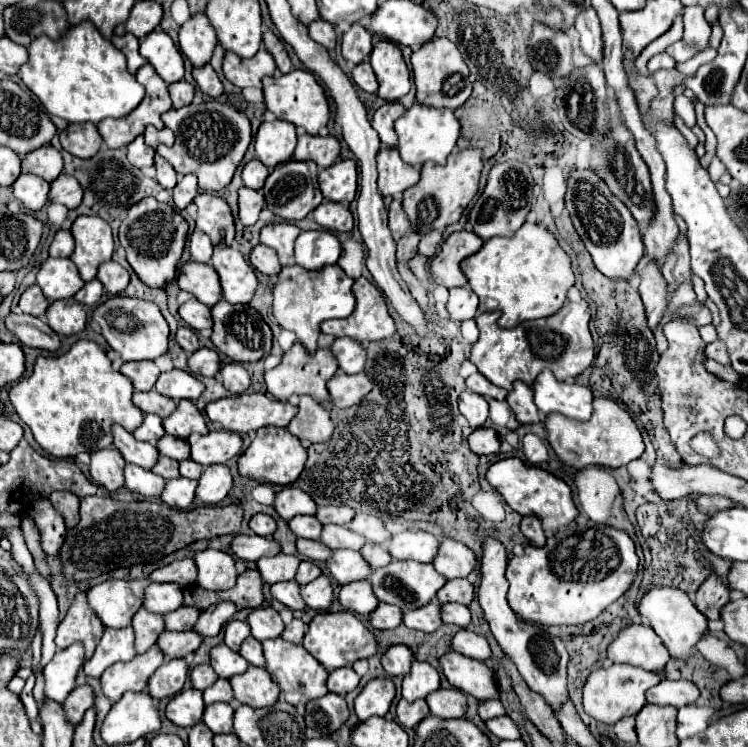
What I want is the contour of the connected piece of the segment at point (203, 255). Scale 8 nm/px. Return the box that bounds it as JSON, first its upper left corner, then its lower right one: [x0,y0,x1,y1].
[189,229,213,263]

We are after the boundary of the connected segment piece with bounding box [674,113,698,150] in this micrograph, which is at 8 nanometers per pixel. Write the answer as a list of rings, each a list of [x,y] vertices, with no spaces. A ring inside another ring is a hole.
[[[674,113],[674,124],[677,129],[682,133],[682,135],[686,138],[691,149],[695,150],[698,144],[698,139],[696,135],[692,132],[692,129],[688,128],[684,124],[683,120],[676,113]]]

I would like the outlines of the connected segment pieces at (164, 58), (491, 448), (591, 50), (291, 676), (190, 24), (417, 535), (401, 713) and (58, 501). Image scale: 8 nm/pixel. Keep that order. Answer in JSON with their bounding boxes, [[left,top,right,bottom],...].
[[141,31,183,83],[469,427,501,455],[575,7,603,63],[263,637,329,705],[179,13,217,67],[389,531,439,563],[397,699,429,727],[49,491,79,527]]

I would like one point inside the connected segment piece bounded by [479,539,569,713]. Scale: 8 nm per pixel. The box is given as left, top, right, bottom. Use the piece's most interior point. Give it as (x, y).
(541, 659)

